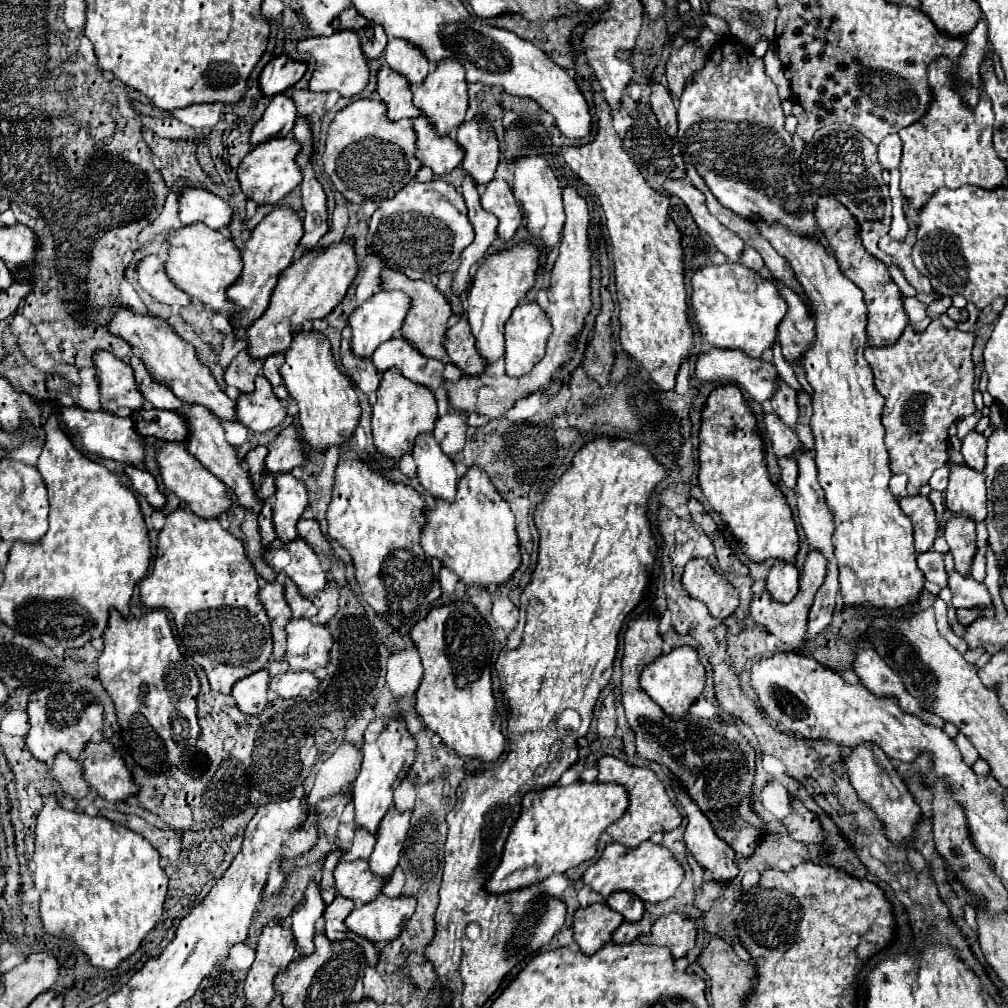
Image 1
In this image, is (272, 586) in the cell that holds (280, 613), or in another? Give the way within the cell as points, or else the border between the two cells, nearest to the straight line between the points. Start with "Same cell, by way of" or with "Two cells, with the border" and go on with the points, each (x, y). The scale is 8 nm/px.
Same cell, by way of (270, 601)

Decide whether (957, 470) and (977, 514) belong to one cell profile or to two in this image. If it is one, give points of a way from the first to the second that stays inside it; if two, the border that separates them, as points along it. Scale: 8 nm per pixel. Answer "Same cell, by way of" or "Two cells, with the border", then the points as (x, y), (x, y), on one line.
Same cell, by way of (970, 507)

